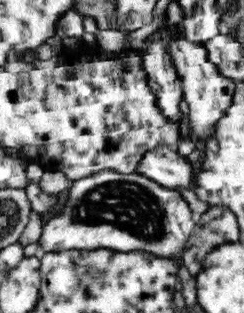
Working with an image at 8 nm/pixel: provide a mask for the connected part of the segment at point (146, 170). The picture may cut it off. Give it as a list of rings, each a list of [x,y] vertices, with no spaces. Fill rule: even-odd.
[[[164,145],[147,152],[138,163],[136,173],[172,190],[188,190],[194,184],[195,171],[196,166],[188,158]]]

